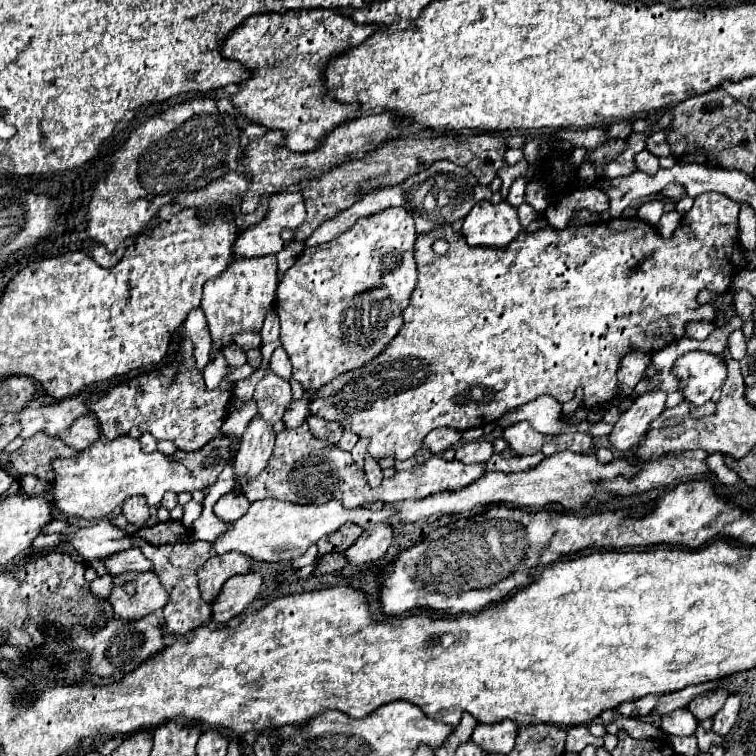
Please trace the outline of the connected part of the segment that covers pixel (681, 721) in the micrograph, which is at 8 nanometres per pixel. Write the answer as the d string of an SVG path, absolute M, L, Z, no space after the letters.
M687 707L675 709L667 715L663 715L663 719L661 719L661 729L669 735L679 735L679 737L693 735L697 725L699 725L699 721L693 717L693 713Z

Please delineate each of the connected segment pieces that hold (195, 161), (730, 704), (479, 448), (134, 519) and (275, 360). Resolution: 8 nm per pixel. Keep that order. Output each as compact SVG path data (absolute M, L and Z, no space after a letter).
M201 97L201 99L189 99L181 105L175 105L143 125L139 125L127 143L117 151L117 159L113 163L113 169L109 171L105 181L99 181L91 205L89 205L89 237L107 245L109 253L115 253L115 249L125 243L131 237L137 237L139 231L143 231L149 223L157 219L157 213L163 205L173 203L173 199L179 193L187 193L193 189L201 189L211 181L221 179L223 175L235 171L241 163L241 133L243 133L243 121L239 121L233 115L219 113L217 103L211 97Z
M729 695L723 709L713 717L713 731L719 733L719 735L727 735L737 721L739 707L741 707L739 695Z
M471 441L455 449L455 459L467 463L483 463L493 455L493 445L489 441Z
M129 497L125 499L123 503L123 515L127 517L129 523L137 525L137 527L143 527L145 521L149 519L149 505L145 501L145 497Z
M277 347L277 349L273 351L271 361L269 361L269 369L271 369L275 375L283 377L285 381L291 379L291 361L289 361L289 355L285 353L283 347Z

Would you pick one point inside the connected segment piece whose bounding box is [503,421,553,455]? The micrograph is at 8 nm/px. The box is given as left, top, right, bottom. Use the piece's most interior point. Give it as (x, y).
(521, 438)

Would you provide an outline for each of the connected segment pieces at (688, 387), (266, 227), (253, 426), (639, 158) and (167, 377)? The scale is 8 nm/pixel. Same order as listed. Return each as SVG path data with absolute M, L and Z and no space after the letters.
M691 351L677 359L673 371L679 377L679 391L683 391L683 397L693 405L703 405L721 389L727 363L721 355Z
M285 191L273 195L265 219L241 233L241 241L237 241L237 257L257 257L283 251L289 241L281 237L281 231L297 231L301 221L305 221L305 215L303 193Z
M255 415L255 419L249 423L247 431L241 437L241 449L233 461L235 491L241 489L243 479L257 477L269 465L273 443L275 443L273 427L265 423L259 415Z
M643 149L641 153L635 155L635 165L645 173L655 173L659 169L659 159L653 153L649 153L647 149Z
M185 339L169 365L113 387L103 399L91 403L91 413L97 415L101 433L107 439L115 439L115 435L125 435L131 427L137 427L141 433L151 433L157 441L173 441L181 451L195 451L221 429L229 399L229 391L205 389L203 377L195 369L193 345Z

